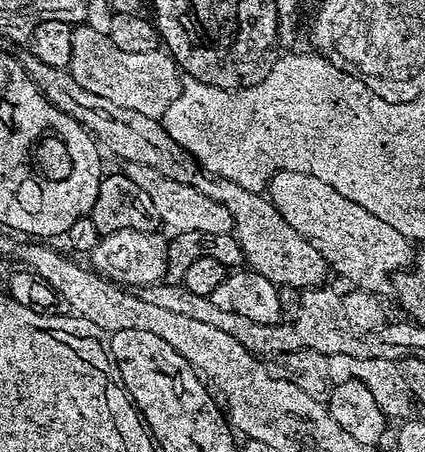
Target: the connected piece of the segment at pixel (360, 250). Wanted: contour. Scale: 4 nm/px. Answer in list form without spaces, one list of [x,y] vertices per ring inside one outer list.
[[[280,172],[269,183],[270,194],[272,202],[270,205],[275,213],[281,216],[281,220],[285,220],[285,224],[289,224],[289,228],[293,228],[293,232],[297,232],[297,236],[301,236],[330,269],[332,266],[345,281],[352,282],[355,285],[352,287],[363,292],[375,292],[373,290],[377,289],[394,270],[399,270],[406,264],[409,246],[399,234],[364,213],[358,206],[352,206],[351,203],[344,201],[327,186],[310,178]]]

